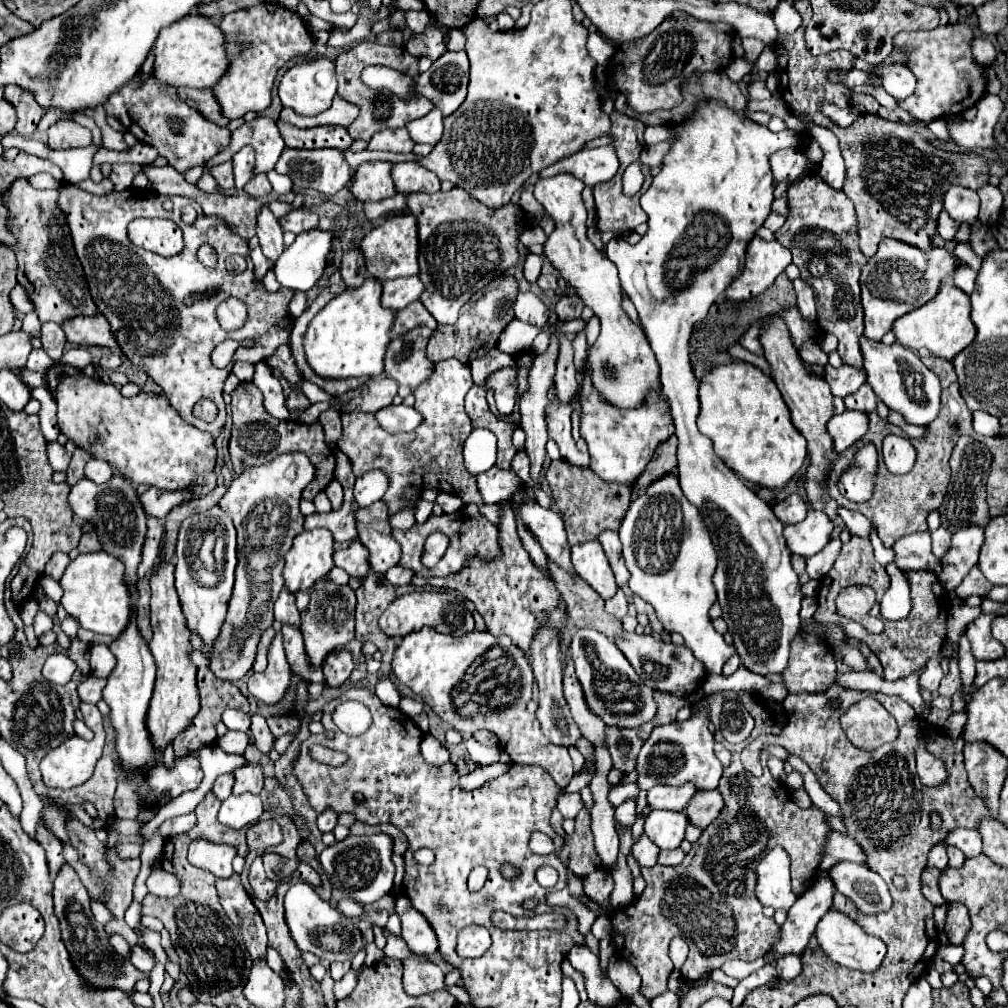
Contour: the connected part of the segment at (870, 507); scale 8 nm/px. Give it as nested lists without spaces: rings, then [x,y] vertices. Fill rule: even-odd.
[[[922,359],[924,365],[934,371],[938,377],[940,377],[940,383],[942,383],[942,407],[940,407],[940,415],[930,423],[930,433],[924,437],[924,439],[910,439],[916,453],[918,453],[918,459],[916,459],[916,467],[908,473],[908,475],[892,475],[886,465],[884,464],[881,456],[881,442],[888,435],[888,421],[882,421],[876,411],[868,413],[870,415],[870,429],[868,433],[862,437],[862,441],[854,443],[852,445],[852,451],[846,453],[832,465],[832,471],[830,471],[830,479],[828,479],[828,493],[836,499],[836,503],[840,507],[848,507],[848,509],[854,509],[854,511],[860,511],[862,515],[870,517],[872,523],[874,523],[878,537],[882,539],[884,545],[892,545],[898,537],[902,535],[908,535],[908,533],[916,533],[916,531],[926,531],[928,525],[926,525],[926,515],[940,507],[942,505],[942,499],[946,495],[946,487],[950,483],[950,455],[952,455],[952,449],[956,445],[956,441],[962,437],[962,435],[970,435],[974,439],[982,439],[974,429],[972,429],[972,413],[970,409],[966,407],[960,391],[958,391],[958,379],[956,379],[956,371],[952,367],[950,361],[946,359]],[[866,443],[874,443],[879,453],[878,471],[876,473],[876,487],[874,487],[874,495],[870,501],[866,503],[854,503],[850,499],[846,499],[840,489],[838,489],[838,481],[842,477],[842,473],[848,469],[850,461],[852,461],[852,453],[856,453],[860,447],[864,447]]]

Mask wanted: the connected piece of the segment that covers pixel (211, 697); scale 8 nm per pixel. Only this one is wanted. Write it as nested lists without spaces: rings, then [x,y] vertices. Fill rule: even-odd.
[[[200,667],[198,669],[198,691],[200,691],[200,711],[198,715],[190,721],[190,725],[186,727],[186,731],[182,731],[176,738],[178,746],[173,746],[175,757],[186,757],[189,751],[195,751],[202,747],[209,746],[217,738],[216,723],[220,721],[222,713],[230,707],[242,707],[242,711],[250,711],[248,709],[248,699],[240,693],[240,689],[224,679],[218,679],[208,667]]]

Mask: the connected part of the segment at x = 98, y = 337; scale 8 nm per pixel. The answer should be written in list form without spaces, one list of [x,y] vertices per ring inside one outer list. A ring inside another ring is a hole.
[[[98,313],[94,317],[74,317],[62,323],[62,329],[66,333],[66,339],[74,345],[98,345],[108,349],[118,349],[118,341],[114,339],[114,333],[110,331],[108,319]]]

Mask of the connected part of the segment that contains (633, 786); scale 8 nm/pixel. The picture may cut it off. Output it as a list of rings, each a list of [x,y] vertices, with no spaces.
[[[636,783],[618,784],[610,791],[608,799],[617,807],[628,799],[636,800],[639,792],[640,790]]]

